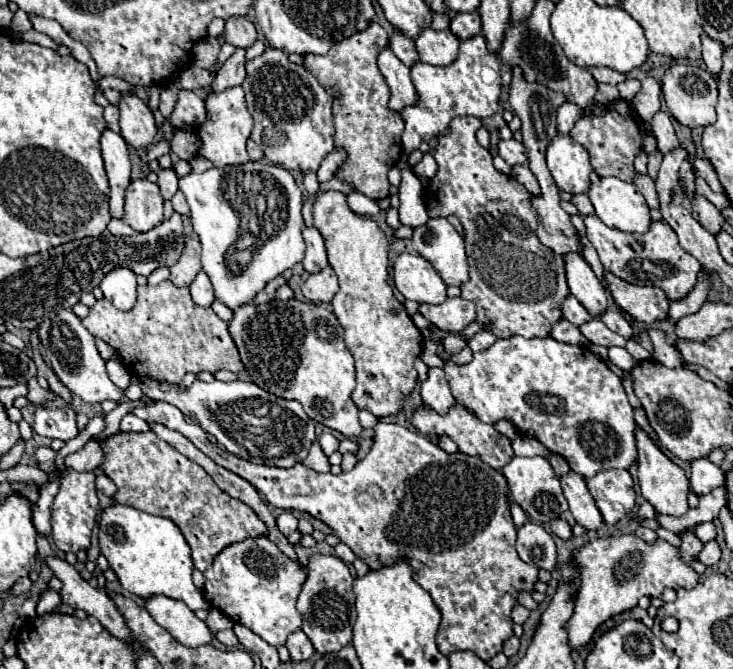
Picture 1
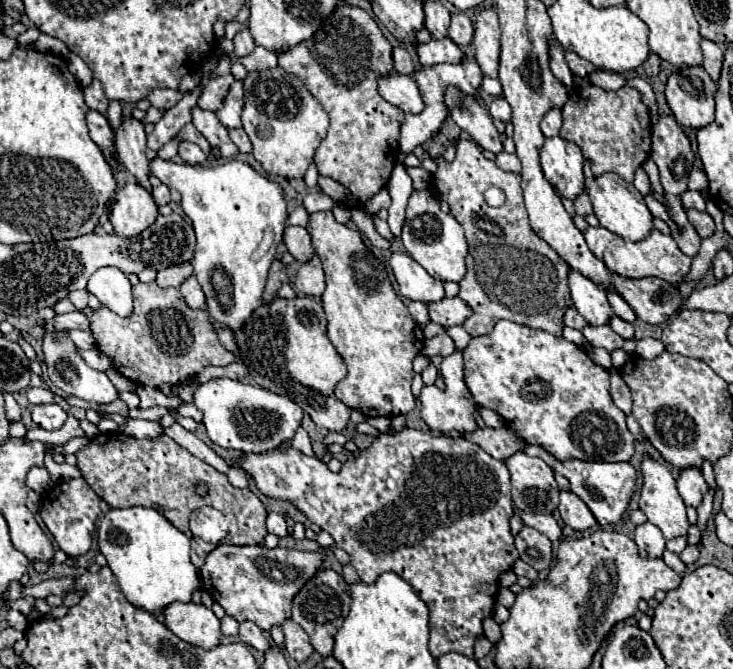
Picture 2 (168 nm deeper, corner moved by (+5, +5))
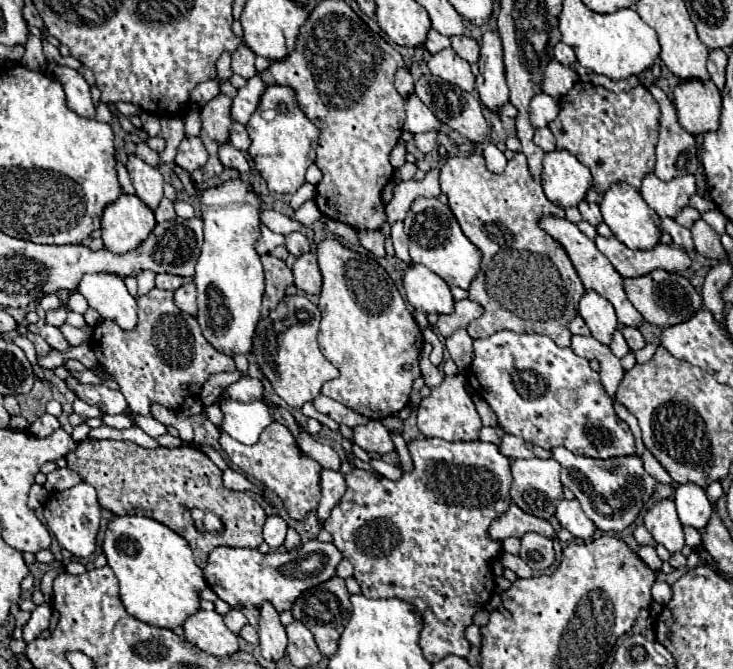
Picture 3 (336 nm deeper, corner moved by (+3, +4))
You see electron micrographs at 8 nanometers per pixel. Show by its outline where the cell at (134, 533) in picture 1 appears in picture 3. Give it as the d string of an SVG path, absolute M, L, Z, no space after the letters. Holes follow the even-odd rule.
M138 515L114 517L106 529L102 549L120 581L120 599L126 611L138 621L176 629L200 609L198 591L206 587L202 569L194 563L188 541L166 525Z

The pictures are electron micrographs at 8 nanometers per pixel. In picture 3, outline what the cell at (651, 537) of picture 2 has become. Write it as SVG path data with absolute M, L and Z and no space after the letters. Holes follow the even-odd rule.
M644 545L644 547L640 547L640 551L638 551L638 555L640 555L640 559L650 567L650 569L654 569L654 571L660 571L660 567L662 567L662 561L658 559L658 555L656 555L656 551L654 551L654 547L648 547L648 545Z

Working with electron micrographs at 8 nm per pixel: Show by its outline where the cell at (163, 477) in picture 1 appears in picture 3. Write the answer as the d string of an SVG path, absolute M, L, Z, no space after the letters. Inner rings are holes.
M84 439L74 451L66 455L68 469L76 471L80 479L92 485L98 493L98 503L112 515L146 515L182 535L194 551L196 565L206 567L208 555L216 547L250 547L258 549L262 539L262 525L266 521L264 509L246 493L230 491L222 485L222 471L200 451L190 445L166 449L144 449L130 441L114 439ZM192 509L212 511L222 519L224 529L218 533L198 531L194 527Z

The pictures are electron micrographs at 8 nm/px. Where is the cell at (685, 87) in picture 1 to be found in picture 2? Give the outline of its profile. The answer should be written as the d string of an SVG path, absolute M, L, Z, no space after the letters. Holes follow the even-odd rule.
M682 66L672 72L664 94L680 126L702 128L714 120L716 84L702 66Z

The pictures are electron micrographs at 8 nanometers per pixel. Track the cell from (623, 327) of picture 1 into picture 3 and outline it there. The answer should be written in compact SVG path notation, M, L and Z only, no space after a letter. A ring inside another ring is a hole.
M620 327L620 331L622 331L622 335L628 341L628 345L630 345L632 351L638 351L638 349L642 349L646 345L642 333L636 327Z

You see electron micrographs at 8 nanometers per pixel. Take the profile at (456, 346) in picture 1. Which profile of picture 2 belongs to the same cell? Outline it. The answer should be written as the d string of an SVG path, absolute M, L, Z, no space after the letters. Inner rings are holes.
M440 334L432 340L426 340L426 346L422 352L430 358L436 358L436 356L450 356L454 350L456 350L454 340L448 334Z

